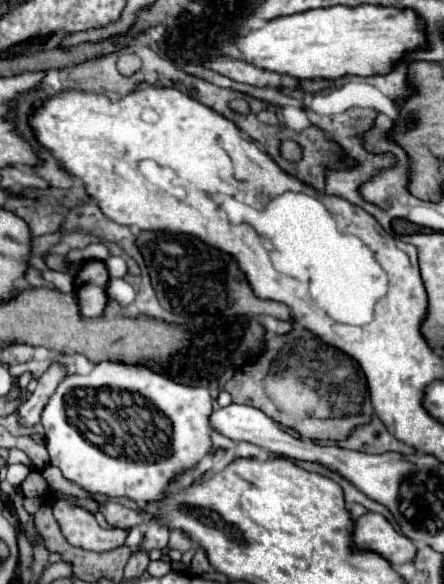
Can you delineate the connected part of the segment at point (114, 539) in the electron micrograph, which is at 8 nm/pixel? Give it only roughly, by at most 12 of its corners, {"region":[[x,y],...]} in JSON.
{"region":[[62,494],[52,508],[72,546],[104,552],[124,544],[126,530],[102,528]]}

